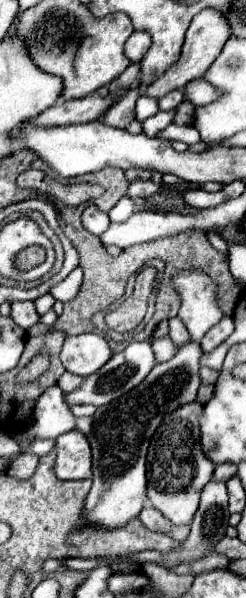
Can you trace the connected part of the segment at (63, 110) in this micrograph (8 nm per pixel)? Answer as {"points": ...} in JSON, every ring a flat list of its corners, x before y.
{"points":[[96,94,86,96,86,98,78,98,78,100,66,100,66,102,58,102,54,106,50,106,42,114,38,114,36,118,28,120,28,124,42,126,42,128,84,124,84,122,98,120,112,104,114,104,114,100,110,96,100,98]]}

